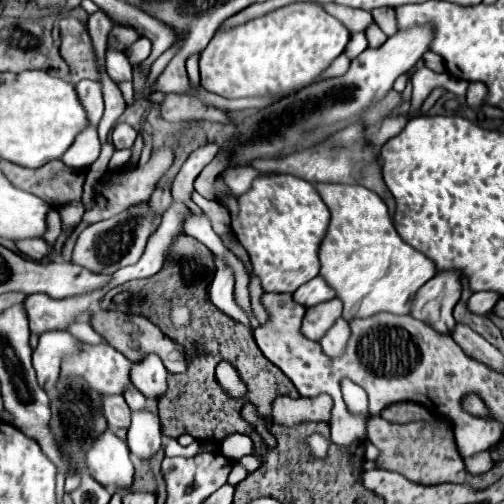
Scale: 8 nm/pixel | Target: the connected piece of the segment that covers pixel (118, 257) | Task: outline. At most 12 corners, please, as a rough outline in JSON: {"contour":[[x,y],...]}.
{"contour":[[148,203],[88,225],[72,263],[110,275],[152,235]]}

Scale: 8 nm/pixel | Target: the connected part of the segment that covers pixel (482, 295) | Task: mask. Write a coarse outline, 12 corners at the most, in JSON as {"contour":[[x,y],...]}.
{"contour":[[494,291],[472,293],[468,309],[476,315],[488,315],[500,299]]}

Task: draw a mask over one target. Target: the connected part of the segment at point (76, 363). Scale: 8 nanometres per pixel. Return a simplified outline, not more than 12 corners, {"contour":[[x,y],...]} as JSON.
{"contour":[[84,343],[62,375],[122,395],[132,363],[108,343]]}

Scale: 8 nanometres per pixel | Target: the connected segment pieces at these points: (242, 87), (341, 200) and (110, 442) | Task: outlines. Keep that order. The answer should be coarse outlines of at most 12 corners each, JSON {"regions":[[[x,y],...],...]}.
{"regions":[[[314,3],[230,29],[200,53],[226,99],[310,85],[350,31]],[[316,183],[330,209],[318,275],[342,317],[408,315],[434,263],[362,185]],[[110,429],[86,453],[102,487],[132,489],[134,467],[126,441]]]}

